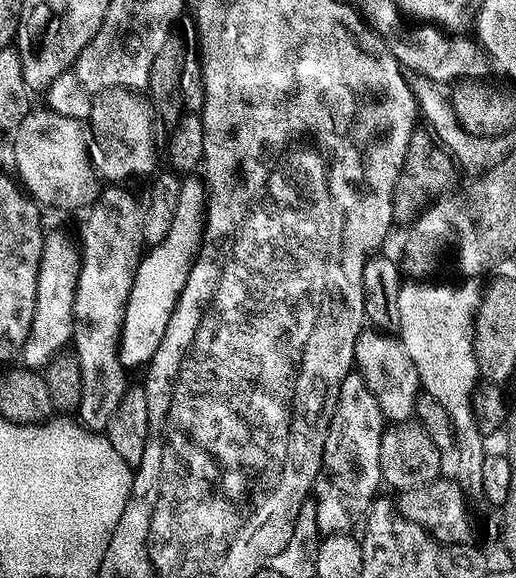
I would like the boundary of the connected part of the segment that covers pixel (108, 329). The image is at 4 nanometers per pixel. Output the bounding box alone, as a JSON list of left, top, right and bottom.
[72,187,146,431]

